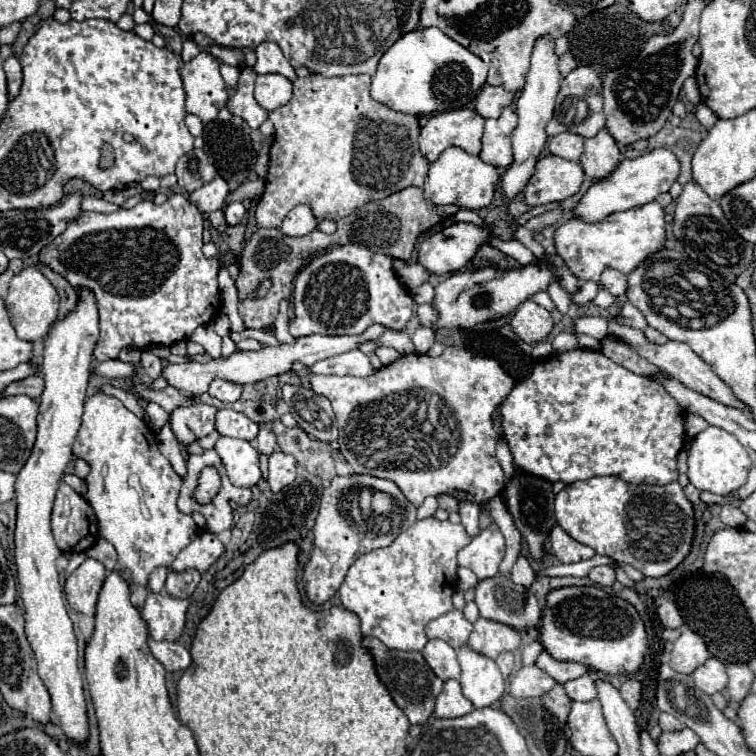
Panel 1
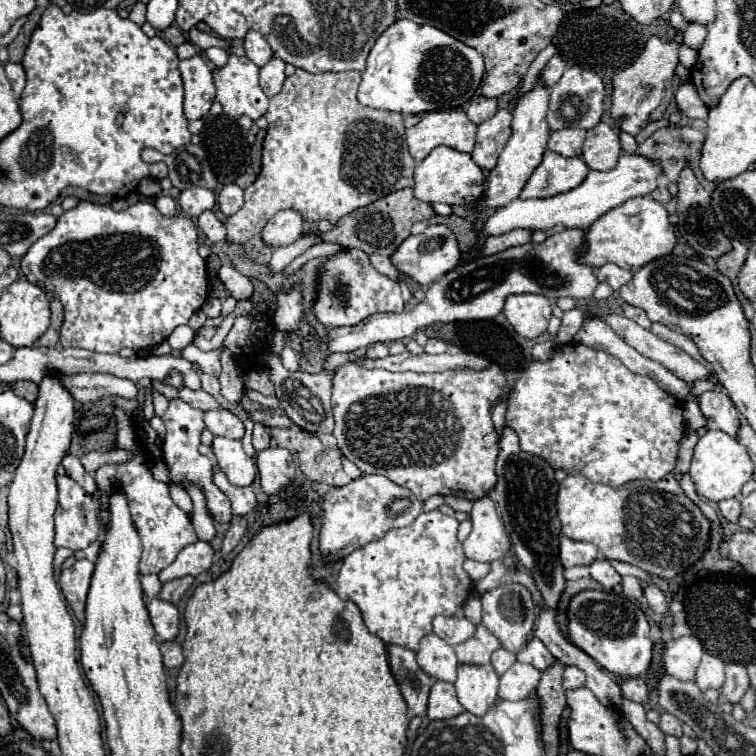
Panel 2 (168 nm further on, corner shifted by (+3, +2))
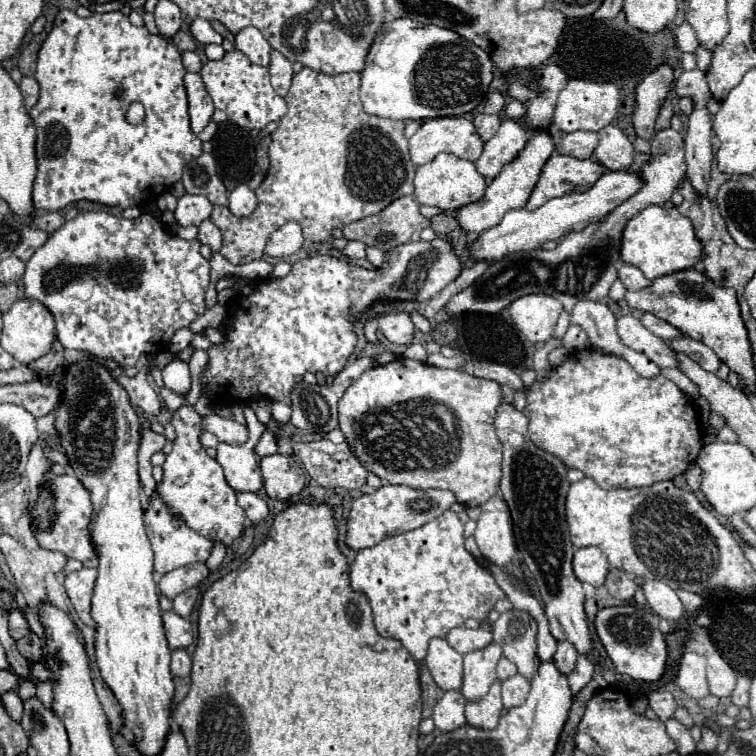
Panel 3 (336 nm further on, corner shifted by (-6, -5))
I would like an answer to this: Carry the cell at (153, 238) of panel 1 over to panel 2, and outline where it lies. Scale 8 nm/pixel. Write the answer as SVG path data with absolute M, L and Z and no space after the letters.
M79 201L77 207L65 211L57 219L57 225L53 227L53 231L49 231L47 235L43 235L39 241L35 241L29 247L27 255L23 255L23 259L21 259L21 271L29 283L43 287L53 299L61 301L63 315L65 315L63 325L61 325L61 347L79 347L79 349L87 349L87 351L99 351L99 353L119 353L123 347L129 347L133 351L149 351L155 345L159 345L161 341L165 341L177 325L187 323L189 317L197 309L201 309L201 305L207 299L207 261L201 259L197 253L197 237L199 237L197 225L193 219L189 219L187 215L165 217L149 201L139 201L125 211L113 211L109 205L101 205L101 203Z

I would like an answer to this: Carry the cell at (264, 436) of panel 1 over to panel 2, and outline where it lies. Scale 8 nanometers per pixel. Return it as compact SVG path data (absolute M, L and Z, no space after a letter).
M255 423L255 429L253 429L253 447L255 451L261 451L261 449L267 449L271 443L271 435L269 435L269 429L261 423Z

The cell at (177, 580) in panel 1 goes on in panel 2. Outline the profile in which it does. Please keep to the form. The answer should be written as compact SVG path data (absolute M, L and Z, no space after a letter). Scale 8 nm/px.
M191 577L173 579L173 581L169 581L169 583L165 583L165 585L161 587L159 599L169 601L169 603L179 603L179 599L185 595L185 591L191 587L191 583L193 583Z

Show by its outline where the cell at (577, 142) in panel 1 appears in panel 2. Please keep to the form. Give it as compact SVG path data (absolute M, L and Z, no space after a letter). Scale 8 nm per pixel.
M575 127L559 129L559 131L551 133L549 149L563 155L563 157L575 157L575 155L581 155L583 141L585 141L583 129L575 129Z

